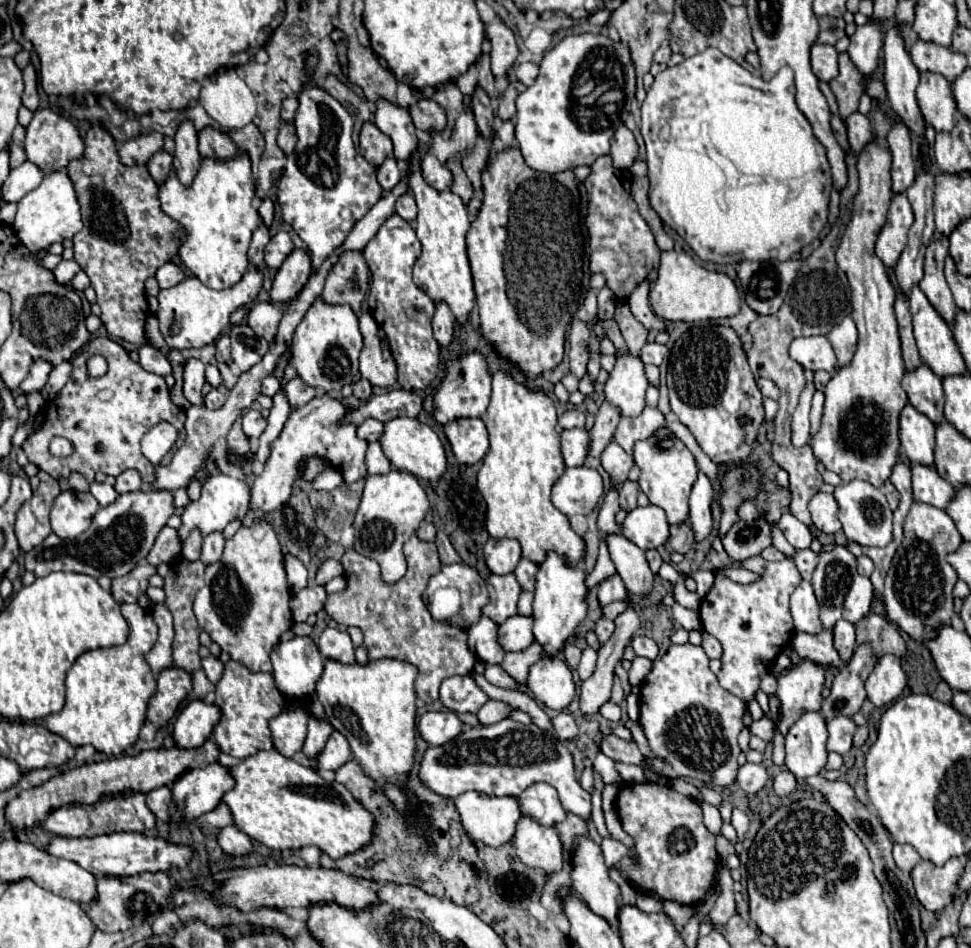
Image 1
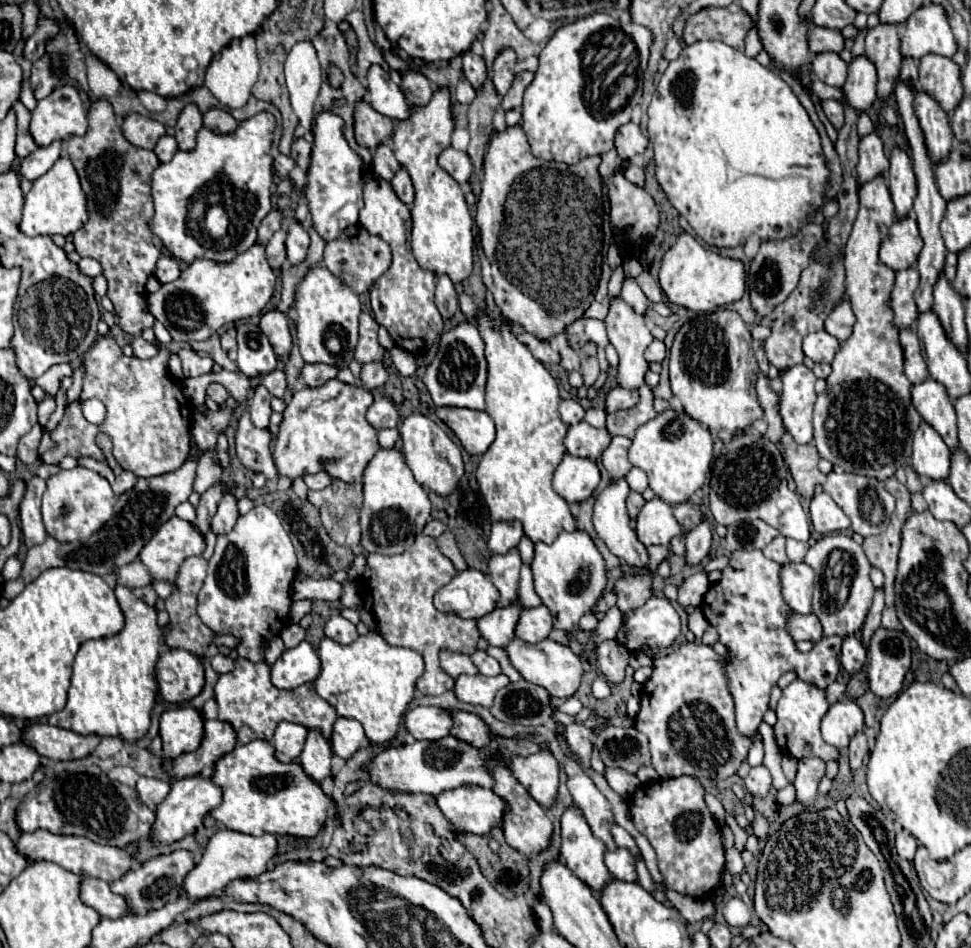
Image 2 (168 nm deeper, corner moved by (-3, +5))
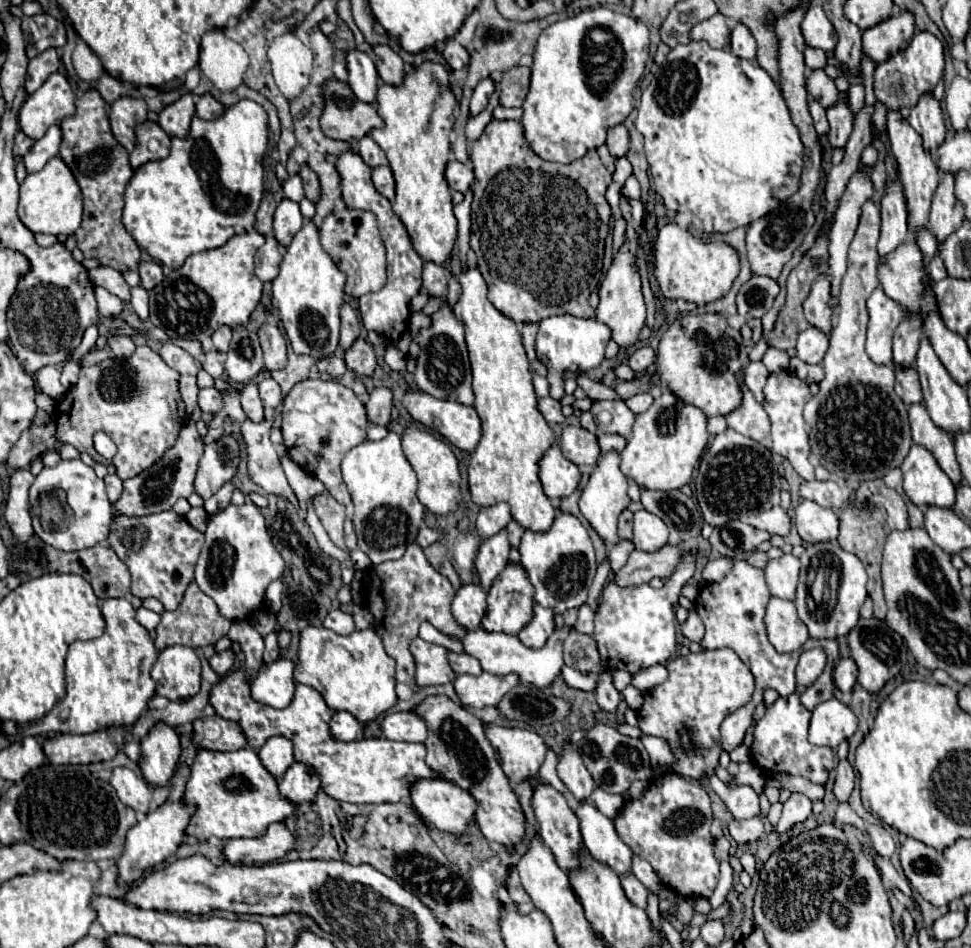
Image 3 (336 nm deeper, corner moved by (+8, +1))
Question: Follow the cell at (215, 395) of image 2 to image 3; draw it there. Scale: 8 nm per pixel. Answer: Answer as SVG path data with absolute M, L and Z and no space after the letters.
M215 388L199 390L199 408L207 414L215 414L221 406L221 394Z

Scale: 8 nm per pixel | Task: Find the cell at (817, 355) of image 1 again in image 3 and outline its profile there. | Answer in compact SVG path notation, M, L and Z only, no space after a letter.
M809 326L797 338L797 358L807 364L821 364L827 348L829 348L829 338L821 330L815 330L813 326Z

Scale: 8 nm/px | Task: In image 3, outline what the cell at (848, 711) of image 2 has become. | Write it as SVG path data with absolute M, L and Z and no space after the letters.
M839 700L821 702L811 716L809 742L835 750L843 740L851 738L857 730L857 716Z

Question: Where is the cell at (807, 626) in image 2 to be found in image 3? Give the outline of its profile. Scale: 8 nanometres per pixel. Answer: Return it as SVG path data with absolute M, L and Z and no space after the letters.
M771 598L767 604L765 626L769 642L777 652L793 652L799 650L807 640L807 626L797 616L795 604L791 600Z

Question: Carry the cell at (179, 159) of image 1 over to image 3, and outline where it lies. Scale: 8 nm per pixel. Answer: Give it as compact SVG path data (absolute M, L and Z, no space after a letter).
M183 94L177 102L165 106L159 114L159 126L173 138L185 138L189 134L191 120L195 116L195 104L191 94Z

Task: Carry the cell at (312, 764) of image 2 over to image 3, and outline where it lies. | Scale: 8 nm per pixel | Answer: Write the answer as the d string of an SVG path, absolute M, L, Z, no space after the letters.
M293 762L287 772L283 774L283 780L279 782L279 790L285 798L291 798L295 804L301 804L305 800L315 800L315 794L321 786L321 780L311 768L303 762Z

